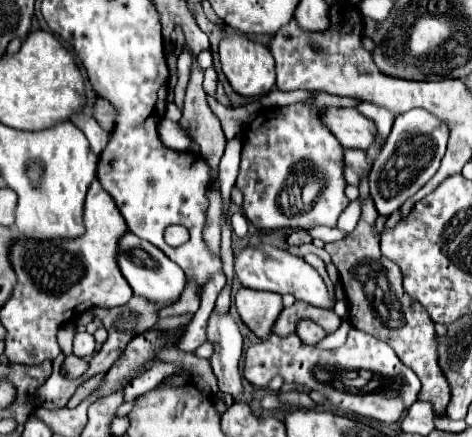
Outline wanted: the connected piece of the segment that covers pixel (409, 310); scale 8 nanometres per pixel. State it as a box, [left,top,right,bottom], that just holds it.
[325,200,451,414]

